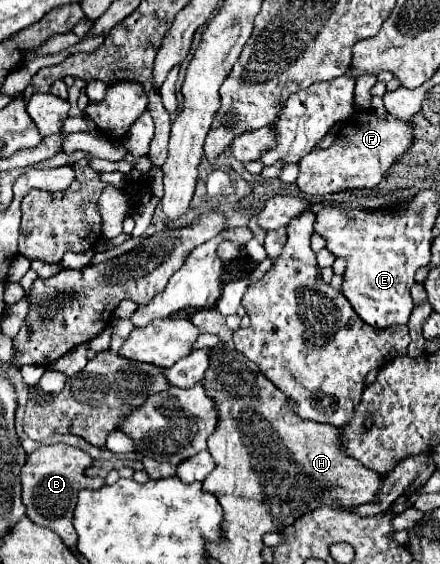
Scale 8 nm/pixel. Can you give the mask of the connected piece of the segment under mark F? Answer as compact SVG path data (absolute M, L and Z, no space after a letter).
M371 110L355 112L341 128L341 140L325 150L311 150L303 160L299 160L297 186L307 196L323 196L341 190L363 190L375 188L389 166L411 146L413 134L411 124L401 122L393 116L377 118Z

